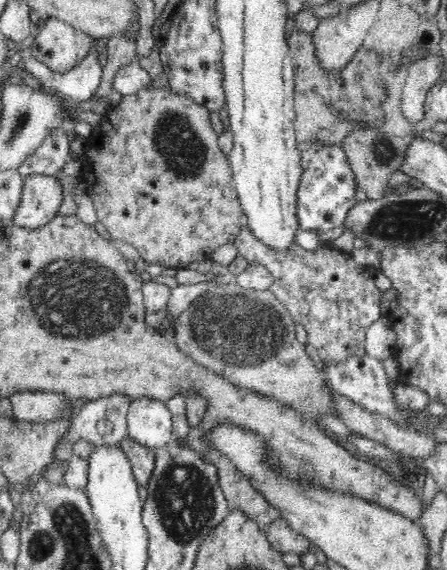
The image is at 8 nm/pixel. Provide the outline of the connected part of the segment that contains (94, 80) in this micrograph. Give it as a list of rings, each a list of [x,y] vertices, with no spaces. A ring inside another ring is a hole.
[[[93,39],[89,43],[88,56],[64,74],[51,72],[44,63],[34,57],[20,65],[45,86],[62,92],[76,102],[84,102],[93,96],[101,81],[102,62],[96,57],[95,51],[97,41],[98,39]]]

